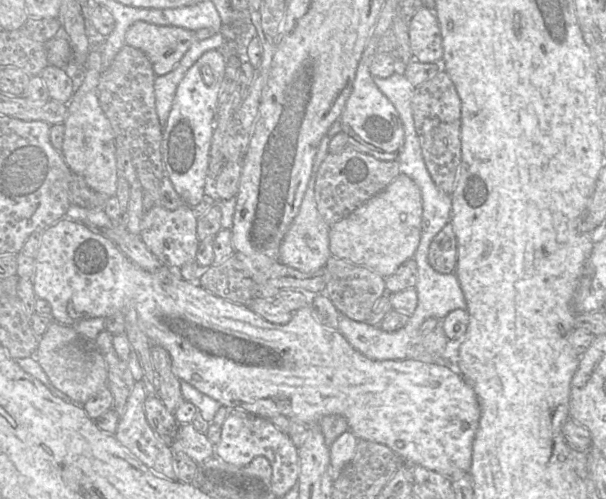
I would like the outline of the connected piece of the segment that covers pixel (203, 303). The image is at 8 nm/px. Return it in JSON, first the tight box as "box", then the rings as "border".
{"box":[33,218,481,482],"border":[[[63,218],[42,232],[41,242],[34,259],[33,290],[38,299],[47,301],[51,306],[51,319],[61,325],[73,326],[77,322],[95,317],[105,318],[115,312],[122,312],[126,307],[134,307],[138,315],[138,325],[148,337],[151,345],[163,347],[171,357],[172,371],[181,381],[187,382],[201,393],[211,397],[222,406],[231,410],[242,410],[251,415],[271,419],[282,415],[306,426],[319,424],[328,415],[341,415],[346,418],[351,431],[359,440],[366,440],[387,446],[403,463],[420,465],[435,471],[450,482],[459,480],[469,474],[472,463],[472,445],[479,425],[481,409],[475,391],[468,382],[450,364],[424,363],[415,360],[383,360],[375,361],[367,358],[354,349],[339,330],[329,330],[322,326],[314,316],[311,305],[304,306],[293,313],[291,320],[284,325],[266,321],[250,309],[248,305],[233,303],[220,298],[200,287],[196,282],[184,280],[178,269],[162,266],[156,272],[148,272],[130,261],[112,242],[99,230],[92,229],[80,222]]]}

